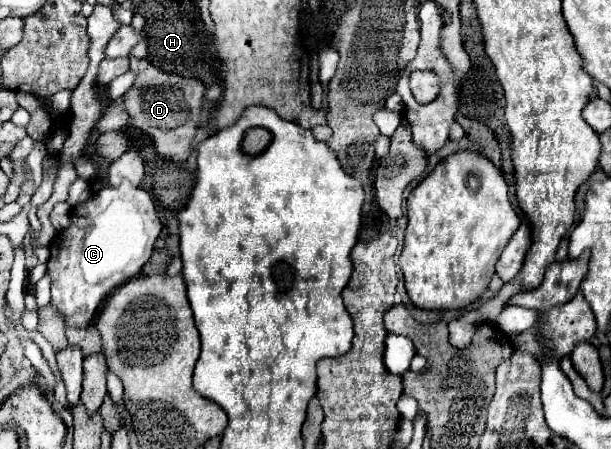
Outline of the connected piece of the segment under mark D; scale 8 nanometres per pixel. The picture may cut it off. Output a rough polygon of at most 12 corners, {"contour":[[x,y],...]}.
{"contour":[[130,54],[129,126],[157,156],[191,154],[205,86]]}

